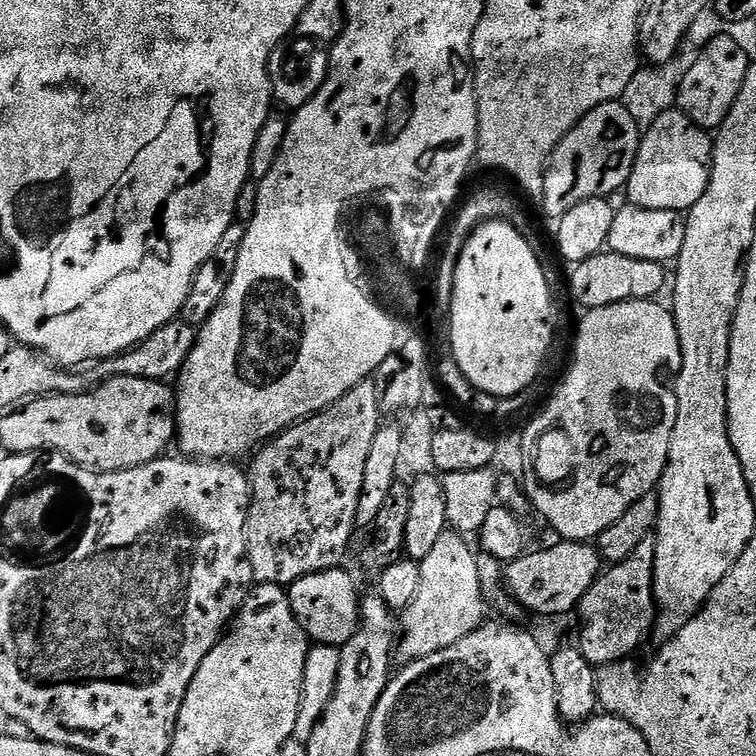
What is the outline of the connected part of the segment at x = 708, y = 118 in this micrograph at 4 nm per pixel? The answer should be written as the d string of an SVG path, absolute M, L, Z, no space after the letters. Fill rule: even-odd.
M717 34L701 50L698 62L682 80L676 96L679 111L685 112L702 129L719 129L742 90L742 82L746 82L749 63L746 51L737 45L731 34Z

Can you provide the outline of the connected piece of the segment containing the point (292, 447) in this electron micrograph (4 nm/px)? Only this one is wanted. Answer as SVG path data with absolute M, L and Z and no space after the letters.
M369 378L355 384L329 408L299 420L285 432L272 437L251 457L252 505L248 508L248 561L256 584L290 586L303 576L329 572L345 563L343 560L348 552L348 543L352 535L358 532L356 515L362 498L362 478L366 478L366 457L370 455L374 434L378 434L382 426L380 416L380 392L375 379Z

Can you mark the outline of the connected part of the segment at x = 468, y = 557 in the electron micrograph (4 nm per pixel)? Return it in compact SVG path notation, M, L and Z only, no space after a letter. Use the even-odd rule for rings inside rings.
M455 530L444 531L433 552L419 561L419 565L422 586L418 586L418 598L414 598L402 613L402 639L398 644L399 655L404 655L403 659L408 662L454 646L455 642L479 628L486 618L486 598L481 588L475 551Z

